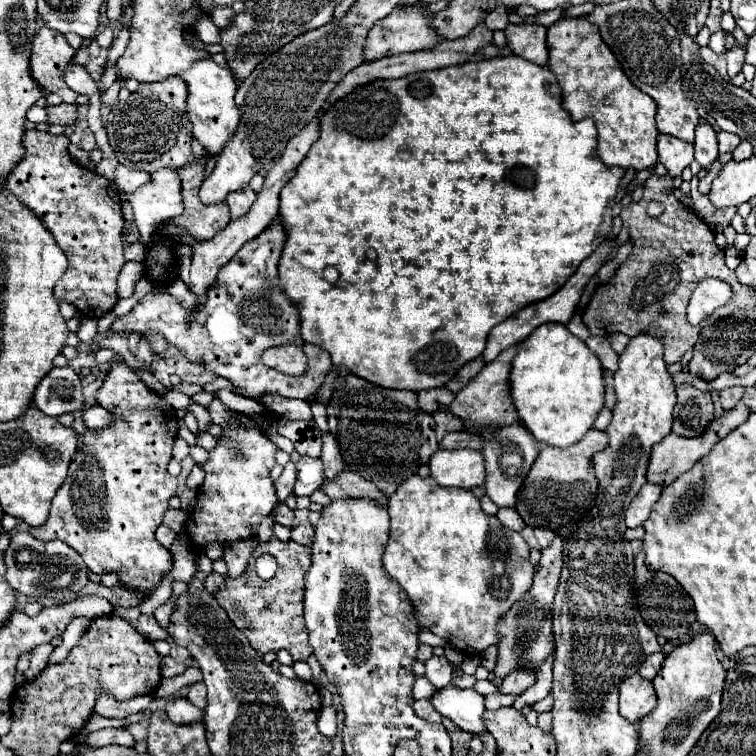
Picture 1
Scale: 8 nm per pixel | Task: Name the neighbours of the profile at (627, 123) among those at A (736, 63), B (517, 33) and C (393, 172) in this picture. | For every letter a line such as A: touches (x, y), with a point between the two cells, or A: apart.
A: apart
B: touches (547, 46)
C: touches (581, 120)

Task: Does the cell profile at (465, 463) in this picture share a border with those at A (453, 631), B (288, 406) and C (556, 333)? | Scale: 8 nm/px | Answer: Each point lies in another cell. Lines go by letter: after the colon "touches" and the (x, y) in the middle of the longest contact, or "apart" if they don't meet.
A: touches (448, 486)
B: apart
C: apart

